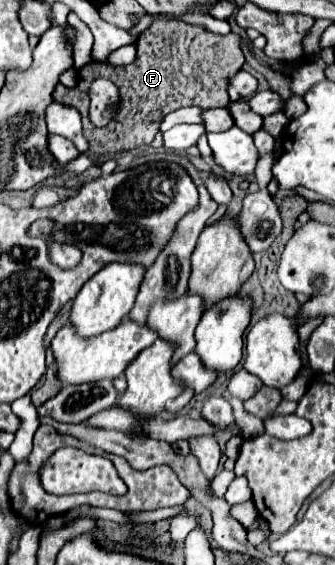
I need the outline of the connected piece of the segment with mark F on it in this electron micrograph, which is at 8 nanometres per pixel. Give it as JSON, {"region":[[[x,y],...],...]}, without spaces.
{"region":[[[154,20],[150,28],[146,28],[136,40],[136,62],[130,66],[110,66],[110,80],[118,84],[122,102],[120,110],[108,126],[96,128],[88,120],[90,100],[82,86],[66,90],[62,84],[58,84],[54,90],[54,100],[68,104],[80,112],[84,136],[90,142],[92,154],[116,154],[122,150],[132,150],[150,144],[158,132],[160,120],[172,110],[184,106],[226,108],[226,84],[244,64],[240,44],[242,40],[236,34],[218,36],[202,26],[194,26],[182,20]]]}

